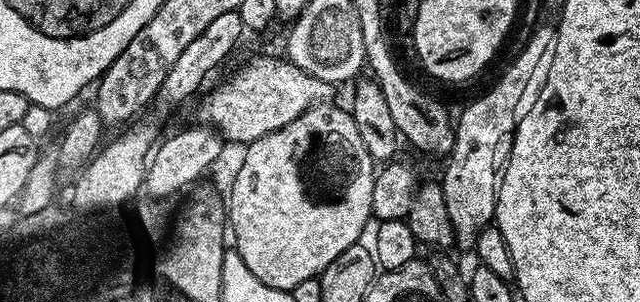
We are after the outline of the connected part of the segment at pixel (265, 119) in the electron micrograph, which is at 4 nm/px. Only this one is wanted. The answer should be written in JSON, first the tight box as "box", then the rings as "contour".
{"box":[198,55,337,145],"contour":[[[259,55],[239,68],[233,78],[215,88],[213,93],[202,101],[198,120],[206,126],[214,127],[224,140],[229,139],[233,143],[246,145],[263,137],[265,133],[275,132],[295,121],[308,108],[334,100],[335,91],[337,91],[336,84],[313,77],[286,58]]]}

